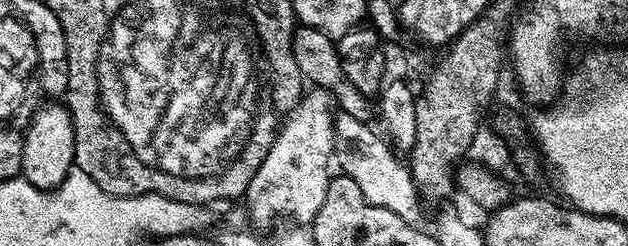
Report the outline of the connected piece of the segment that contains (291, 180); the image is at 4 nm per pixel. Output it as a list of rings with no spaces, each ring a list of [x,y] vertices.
[[[316,86],[310,87],[308,91],[302,95],[301,99],[298,100],[297,105],[293,107],[293,111],[288,113],[284,117],[285,125],[282,126],[281,129],[277,132],[277,137],[273,140],[273,145],[270,146],[269,149],[265,152],[265,157],[260,158],[258,163],[258,169],[254,172],[254,176],[250,180],[250,184],[246,188],[245,195],[243,197],[244,203],[249,203],[249,216],[254,220],[255,223],[258,224],[259,227],[265,228],[268,226],[272,220],[277,220],[280,216],[290,216],[291,219],[295,220],[298,225],[301,226],[309,226],[312,225],[313,220],[316,218],[316,215],[319,214],[319,208],[323,205],[323,200],[327,193],[327,188],[329,181],[331,179],[331,172],[328,172],[329,168],[329,160],[331,164],[331,157],[334,155],[333,150],[333,118],[334,113],[332,111],[329,112],[329,104],[331,108],[331,96],[330,93],[326,92],[323,88],[318,88]]]

